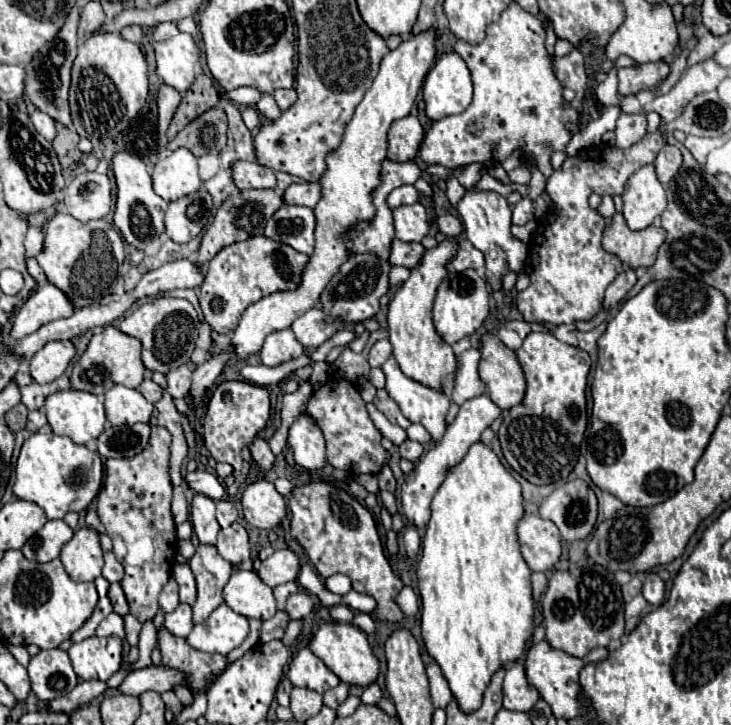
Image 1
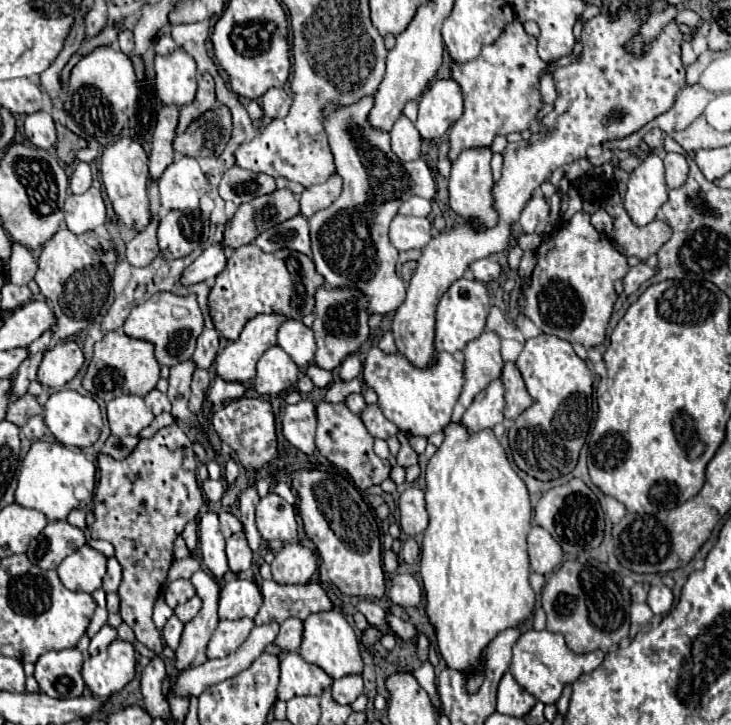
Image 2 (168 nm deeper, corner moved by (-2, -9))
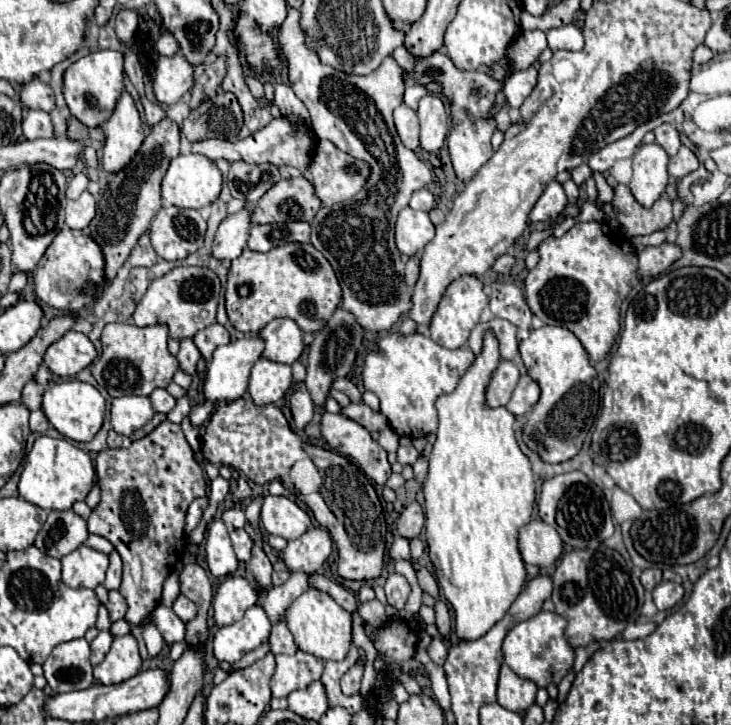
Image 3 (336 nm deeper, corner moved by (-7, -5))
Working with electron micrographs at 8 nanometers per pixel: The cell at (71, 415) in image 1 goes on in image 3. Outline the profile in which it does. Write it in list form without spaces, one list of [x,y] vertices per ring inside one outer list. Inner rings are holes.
[[[68,379],[62,383],[52,383],[44,391],[42,411],[44,409],[46,409],[46,419],[50,421],[50,425],[54,425],[64,437],[74,439],[74,441],[90,441],[102,427],[104,413],[106,413],[106,401],[100,395],[100,391],[92,387],[90,383]]]

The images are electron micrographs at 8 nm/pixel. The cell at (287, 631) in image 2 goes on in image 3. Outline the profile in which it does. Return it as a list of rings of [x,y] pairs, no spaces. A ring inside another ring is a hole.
[[[276,623],[272,627],[272,633],[270,633],[270,653],[274,655],[280,655],[280,653],[286,653],[286,655],[294,655],[298,651],[294,639],[292,639],[292,633],[288,631],[286,623]]]

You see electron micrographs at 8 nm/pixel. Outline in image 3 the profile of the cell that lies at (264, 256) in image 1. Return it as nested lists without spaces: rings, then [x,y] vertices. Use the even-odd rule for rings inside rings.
[[[286,243],[268,253],[256,253],[256,251],[244,249],[242,255],[232,261],[232,267],[228,273],[226,311],[228,311],[232,325],[242,333],[258,333],[272,319],[290,317],[304,333],[316,335],[318,329],[322,329],[322,325],[326,325],[326,321],[334,315],[334,309],[338,309],[340,303],[342,303],[342,289],[338,285],[336,273],[332,269],[332,265],[326,261],[326,257],[322,257],[322,253],[318,249],[314,249],[314,245],[310,245],[310,243]],[[240,285],[250,287],[248,297],[238,295]]]

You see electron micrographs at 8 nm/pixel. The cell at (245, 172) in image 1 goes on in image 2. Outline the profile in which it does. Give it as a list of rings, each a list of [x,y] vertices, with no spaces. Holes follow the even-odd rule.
[[[235,165],[229,171],[225,171],[221,185],[219,185],[219,195],[225,201],[233,201],[235,205],[241,205],[255,197],[273,193],[275,189],[277,189],[275,179],[271,175],[253,173]]]

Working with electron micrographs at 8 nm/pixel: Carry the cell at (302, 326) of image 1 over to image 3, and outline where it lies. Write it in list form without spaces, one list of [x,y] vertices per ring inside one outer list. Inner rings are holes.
[[[274,319],[268,323],[258,337],[264,341],[262,357],[276,363],[294,363],[304,351],[302,331],[292,319]]]

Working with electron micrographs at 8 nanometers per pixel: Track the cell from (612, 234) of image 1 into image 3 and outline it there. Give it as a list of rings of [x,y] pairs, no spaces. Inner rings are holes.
[[[618,183],[614,189],[612,209],[624,227],[628,237],[636,235],[650,235],[658,229],[666,229],[672,219],[672,201],[668,197],[660,197],[650,209],[638,205],[634,195],[630,193],[628,185]]]

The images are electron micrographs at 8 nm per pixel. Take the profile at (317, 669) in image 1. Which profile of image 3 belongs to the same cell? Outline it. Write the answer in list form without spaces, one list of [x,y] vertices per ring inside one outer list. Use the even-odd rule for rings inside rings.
[[[304,651],[294,655],[276,655],[276,669],[270,679],[272,697],[288,697],[296,689],[306,689],[312,681],[320,679],[324,663]]]

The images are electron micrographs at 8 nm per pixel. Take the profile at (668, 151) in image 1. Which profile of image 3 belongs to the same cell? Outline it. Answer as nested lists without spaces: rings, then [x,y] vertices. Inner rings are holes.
[[[680,147],[680,151],[674,155],[674,157],[670,157],[670,165],[668,165],[668,173],[670,173],[670,177],[674,177],[674,179],[680,179],[680,177],[684,177],[684,175],[688,175],[688,173],[692,173],[692,171],[696,171],[698,169],[698,159],[696,159],[696,155],[688,149],[688,147]]]

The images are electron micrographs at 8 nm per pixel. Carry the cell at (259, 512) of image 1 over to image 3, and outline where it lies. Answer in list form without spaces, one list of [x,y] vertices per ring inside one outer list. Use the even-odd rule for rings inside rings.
[[[266,495],[260,511],[262,527],[286,541],[298,539],[310,527],[310,515],[288,497]]]

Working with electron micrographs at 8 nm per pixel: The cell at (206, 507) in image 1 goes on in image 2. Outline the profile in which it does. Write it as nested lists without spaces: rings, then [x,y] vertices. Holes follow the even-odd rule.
[[[205,511],[199,517],[199,549],[203,565],[217,579],[221,579],[227,573],[227,555],[225,555],[225,539],[219,531],[219,517],[213,511]]]

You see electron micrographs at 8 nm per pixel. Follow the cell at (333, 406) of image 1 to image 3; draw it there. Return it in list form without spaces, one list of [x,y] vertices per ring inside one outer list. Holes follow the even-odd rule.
[[[324,413],[322,435],[334,451],[354,459],[374,483],[386,483],[392,473],[387,452],[370,437],[362,425],[342,417],[340,413]]]

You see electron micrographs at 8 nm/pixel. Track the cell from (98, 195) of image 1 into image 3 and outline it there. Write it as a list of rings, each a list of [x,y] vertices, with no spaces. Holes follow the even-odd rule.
[[[84,191],[78,199],[66,205],[66,225],[70,229],[86,229],[96,215],[96,199]]]

